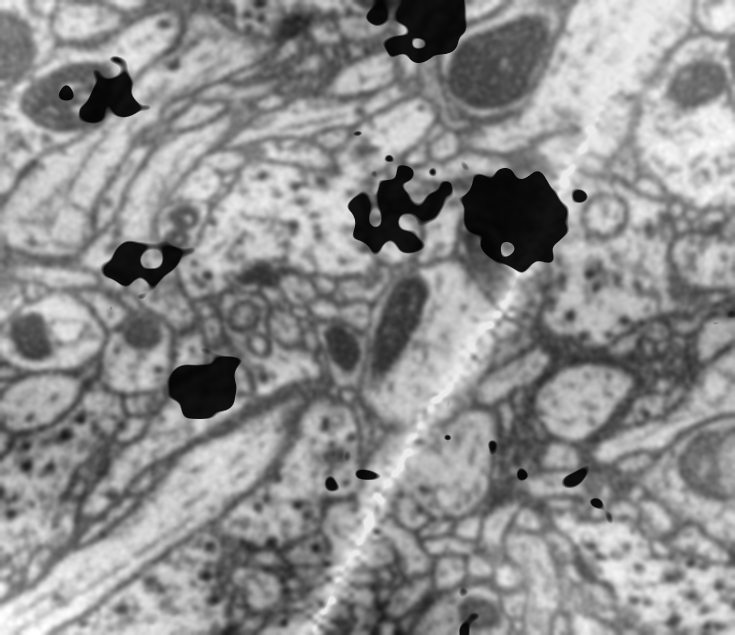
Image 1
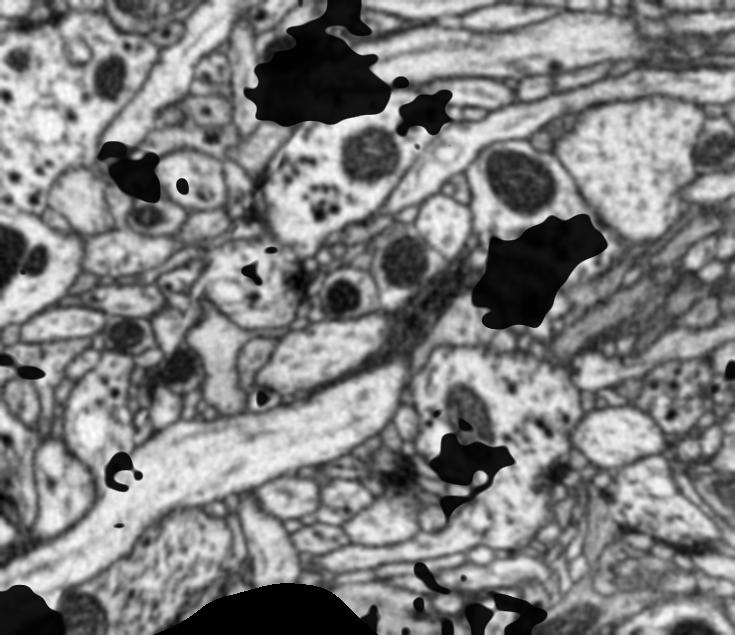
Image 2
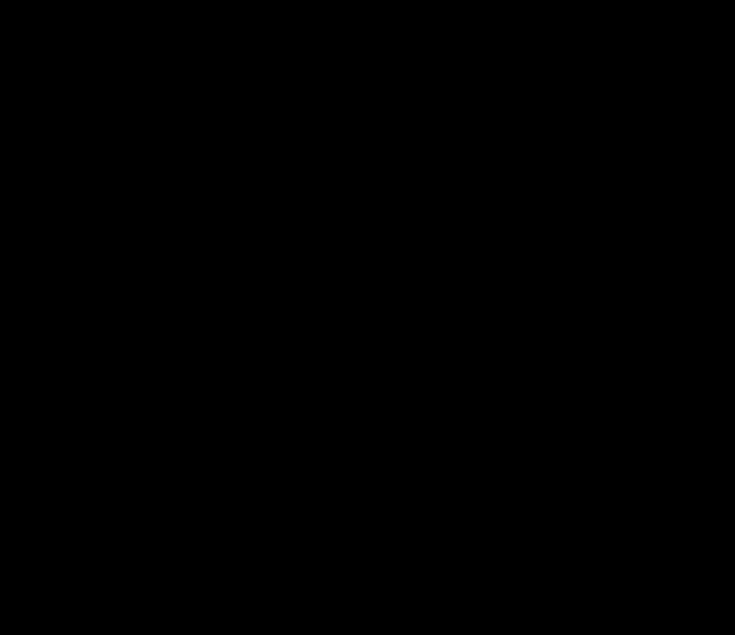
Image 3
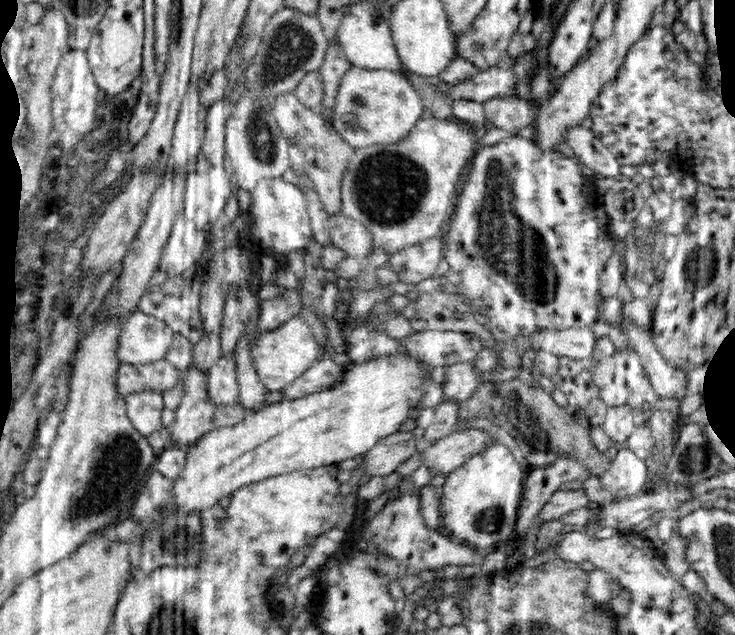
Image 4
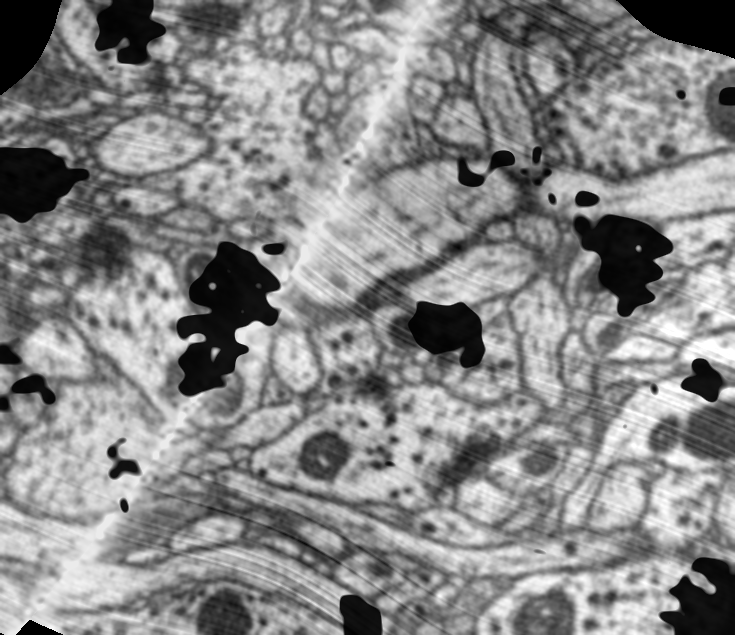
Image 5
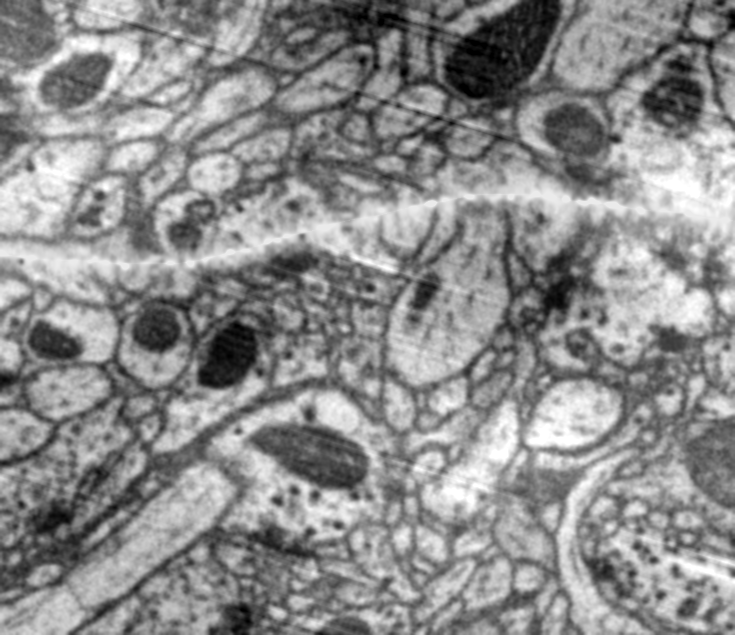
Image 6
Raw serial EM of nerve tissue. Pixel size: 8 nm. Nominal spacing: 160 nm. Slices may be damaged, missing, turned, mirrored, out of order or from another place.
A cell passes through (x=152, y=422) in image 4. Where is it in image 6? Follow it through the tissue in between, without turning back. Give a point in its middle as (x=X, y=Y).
(x=407, y=114)

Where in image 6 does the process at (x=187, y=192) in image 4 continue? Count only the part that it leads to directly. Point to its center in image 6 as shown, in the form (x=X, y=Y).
(x=216, y=173)

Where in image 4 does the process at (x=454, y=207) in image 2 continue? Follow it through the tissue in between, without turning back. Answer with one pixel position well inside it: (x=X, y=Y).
(x=282, y=356)

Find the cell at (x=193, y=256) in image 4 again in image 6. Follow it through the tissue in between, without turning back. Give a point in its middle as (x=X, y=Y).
(x=274, y=144)

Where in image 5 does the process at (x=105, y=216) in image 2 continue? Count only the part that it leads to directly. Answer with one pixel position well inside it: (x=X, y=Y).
(x=621, y=497)

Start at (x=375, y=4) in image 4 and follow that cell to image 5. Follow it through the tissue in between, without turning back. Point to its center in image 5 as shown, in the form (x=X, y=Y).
(x=685, y=420)

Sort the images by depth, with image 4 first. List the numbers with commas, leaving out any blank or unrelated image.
4, 6, 1, 5, 2

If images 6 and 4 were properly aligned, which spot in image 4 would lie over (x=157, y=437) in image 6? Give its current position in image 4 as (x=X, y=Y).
(x=478, y=106)

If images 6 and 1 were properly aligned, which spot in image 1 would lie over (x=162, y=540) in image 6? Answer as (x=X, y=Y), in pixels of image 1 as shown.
(x=134, y=551)

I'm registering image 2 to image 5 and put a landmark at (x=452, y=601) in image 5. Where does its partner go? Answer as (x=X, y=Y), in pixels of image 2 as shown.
(x=201, y=63)

